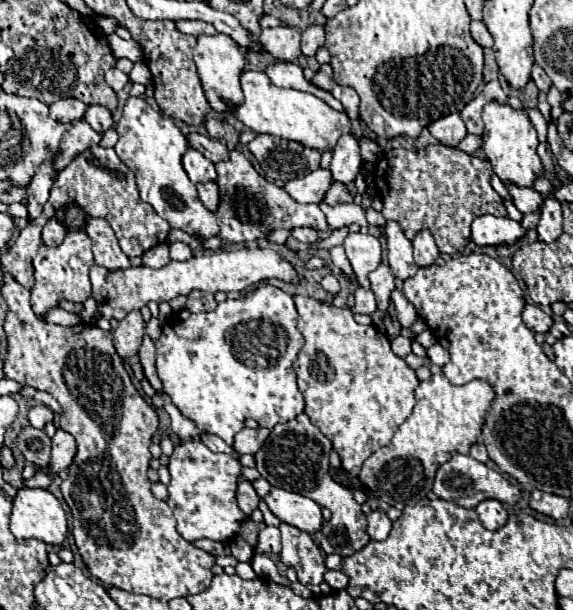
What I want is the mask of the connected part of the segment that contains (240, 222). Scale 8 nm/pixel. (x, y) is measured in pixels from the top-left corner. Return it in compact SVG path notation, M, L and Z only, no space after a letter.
M229 151L227 161L219 161L217 169L217 185L219 185L219 207L215 211L219 223L219 237L225 243L251 243L257 239L265 239L275 229L295 229L295 227L311 227L325 229L327 221L319 205L301 205L283 187L269 183L261 177L249 159L237 151Z

